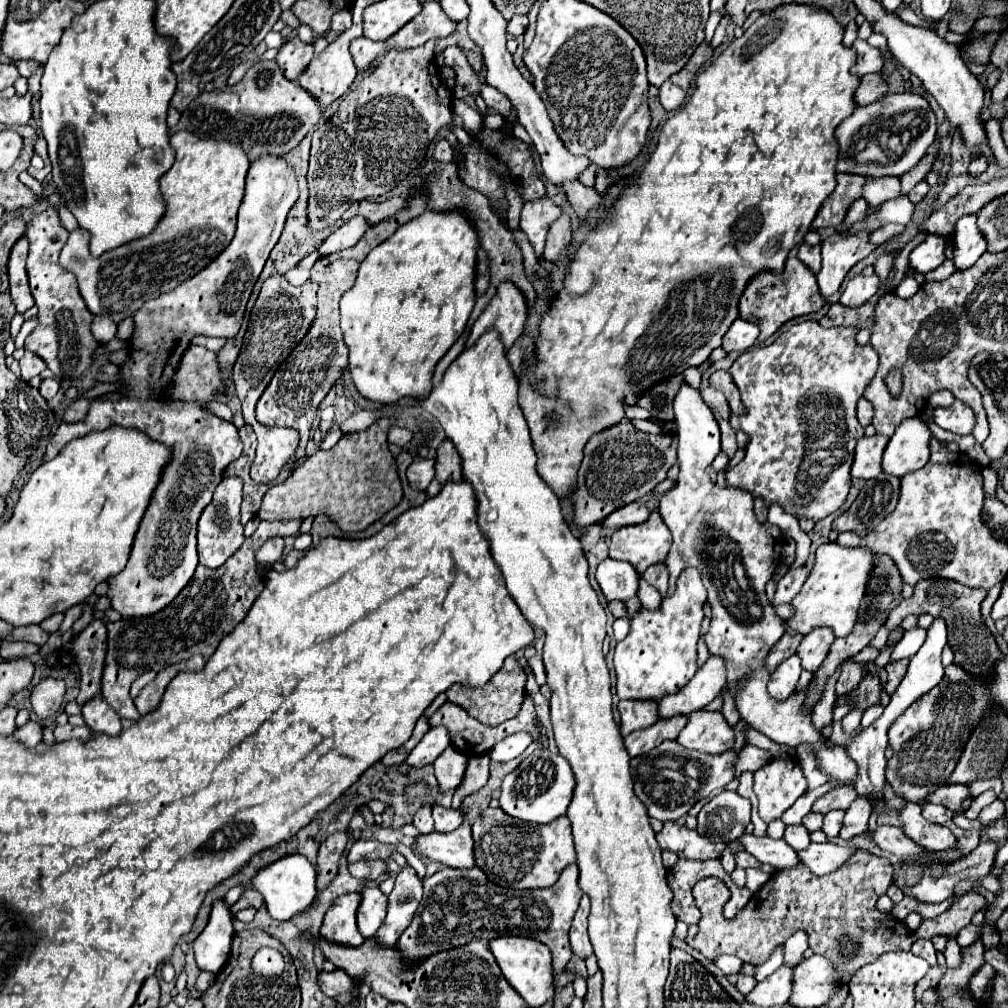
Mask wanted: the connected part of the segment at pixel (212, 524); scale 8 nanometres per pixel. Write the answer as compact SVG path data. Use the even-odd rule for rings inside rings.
M223 475L221 483L217 485L213 493L213 501L203 509L199 517L199 531L197 531L197 547L199 547L199 563L207 565L211 569L217 569L223 565L245 541L243 525L239 521L239 507L241 507L241 491L243 481L241 477L229 477Z

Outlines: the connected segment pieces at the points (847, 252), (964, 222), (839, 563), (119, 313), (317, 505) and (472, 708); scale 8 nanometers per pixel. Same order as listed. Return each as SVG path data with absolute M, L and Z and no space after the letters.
M861 231L853 237L845 233L835 233L823 239L821 243L823 265L821 265L821 271L817 273L817 285L823 299L829 299L839 289L849 269L875 249L875 245L867 241L867 237L869 237L869 231Z
M971 213L969 217L961 217L957 221L953 233L953 247L953 261L961 271L971 267L987 251L985 235L977 227L977 213Z
M823 543L817 549L813 569L793 599L795 617L787 621L789 631L807 635L813 627L831 627L837 637L847 637L857 623L857 613L867 591L867 581L877 561L877 553L865 547L843 547L839 543Z
M189 131L175 133L171 147L177 159L159 179L165 197L165 215L153 233L111 249L101 257L93 257L89 253L89 231L77 227L59 255L61 267L77 277L79 293L87 309L93 315L109 317L113 323L121 323L141 309L145 301L157 299L197 275L227 249L235 235L237 209L243 199L249 169L249 159L243 149L229 141L201 139Z
M379 419L371 427L347 433L341 441L329 451L317 451L307 457L293 475L269 489L265 493L259 519L305 519L319 513L329 515L343 531L363 531L383 513L393 509L401 497L401 479L397 473L395 457L389 451L387 431L391 429L389 419Z
M511 655L503 661L503 667L483 685L483 687L473 687L469 689L469 685L451 685L451 689L447 691L447 699L451 703L457 703L459 707L463 707L465 711L469 711L469 715L473 715L477 721L481 721L483 725L499 725L505 719L511 719L517 715L523 695L525 695L525 671L521 669L519 661Z

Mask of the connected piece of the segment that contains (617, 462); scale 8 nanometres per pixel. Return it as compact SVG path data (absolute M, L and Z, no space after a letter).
M627 421L595 433L585 445L577 489L569 497L575 525L585 527L591 523L601 523L611 511L651 493L651 489L661 483L667 477L667 471L675 465L675 449L677 437L673 433L643 433Z

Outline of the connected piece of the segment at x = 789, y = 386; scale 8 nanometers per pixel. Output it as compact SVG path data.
M801 321L801 323L795 323L789 327L789 331L781 333L771 345L765 345L765 347L759 347L759 349L751 349L751 351L745 351L741 353L735 363L731 365L731 375L733 375L733 381L741 393L741 403L745 407L745 415L735 415L731 413L729 415L729 425L733 425L735 431L743 431L749 435L749 445L747 445L747 453L743 457L743 461L733 467L731 471L725 473L725 479L727 479L727 485L737 485L737 487L743 487L747 489L749 493L753 495L761 495L767 505L771 503L779 503L785 511L797 515L797 517L809 517L809 519L823 519L827 517L829 513L837 511L845 499L847 499L847 493L849 493L849 487L851 487L851 463L853 463L853 451L855 451L855 445L857 441L863 437L863 427L861 423L857 421L857 415L855 415L855 405L859 401L859 397L863 395L863 389L865 385L869 383L869 379L875 375L877 371L877 351L871 347L871 345L859 345L855 341L855 335L857 335L857 327L821 327L819 321Z

